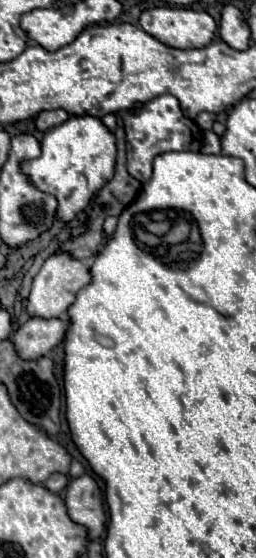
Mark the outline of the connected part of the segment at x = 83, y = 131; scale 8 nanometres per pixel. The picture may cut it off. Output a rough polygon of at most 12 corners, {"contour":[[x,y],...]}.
{"contour":[[73,116],[25,162],[71,222],[113,178],[115,136]]}

